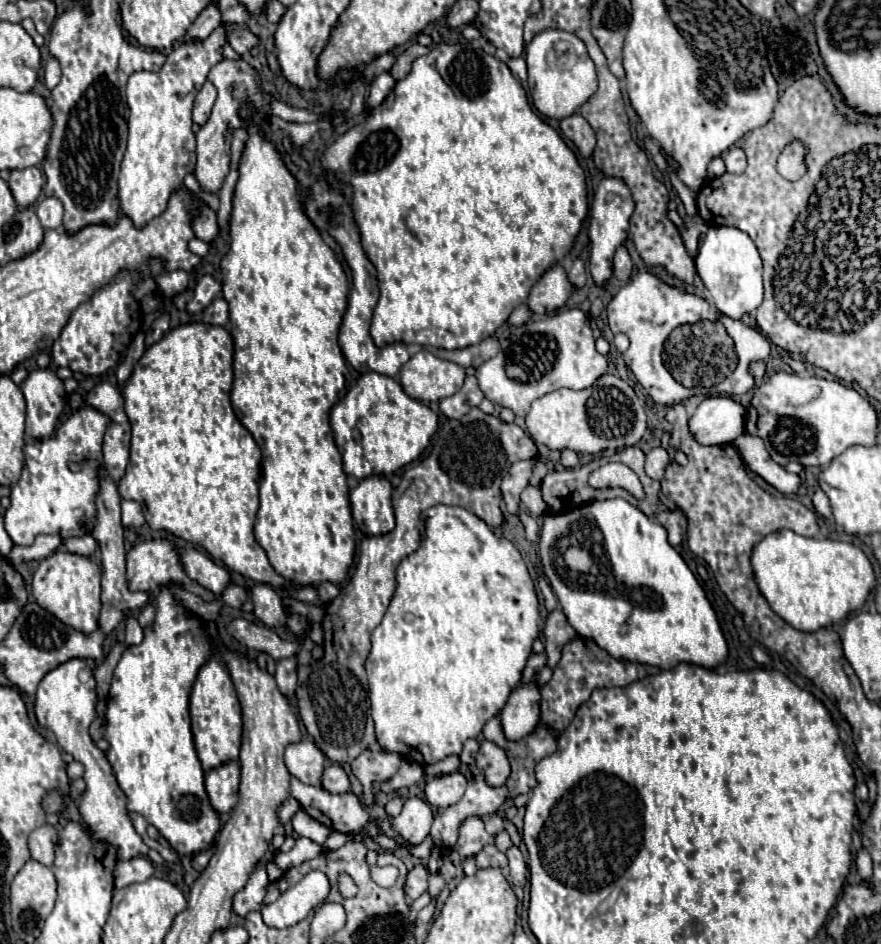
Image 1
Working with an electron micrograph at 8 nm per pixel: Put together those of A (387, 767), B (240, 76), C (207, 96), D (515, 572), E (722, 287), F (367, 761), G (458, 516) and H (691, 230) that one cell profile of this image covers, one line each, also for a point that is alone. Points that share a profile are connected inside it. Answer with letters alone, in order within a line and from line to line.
A F
B
C
D G
E
H

